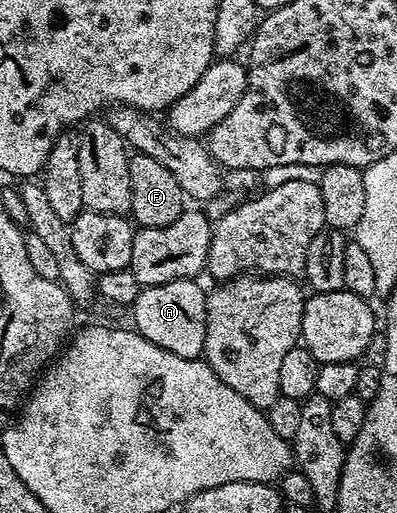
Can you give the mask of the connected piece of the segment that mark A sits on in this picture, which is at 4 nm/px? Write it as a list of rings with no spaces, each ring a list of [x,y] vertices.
[[[196,279],[176,280],[166,284],[142,287],[139,298],[133,303],[132,327],[155,346],[188,360],[198,359],[204,353],[207,338],[206,289],[197,285]]]

